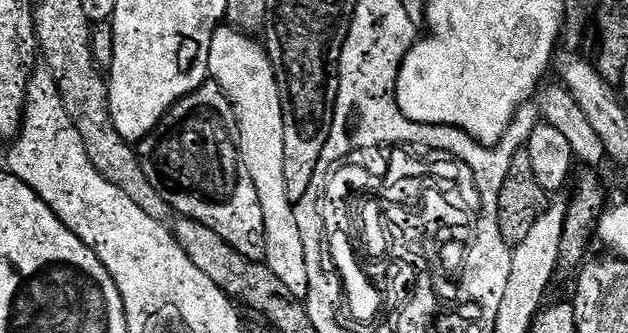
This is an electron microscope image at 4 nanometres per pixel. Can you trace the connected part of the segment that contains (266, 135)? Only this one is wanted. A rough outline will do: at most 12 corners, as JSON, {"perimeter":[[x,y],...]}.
{"perimeter":[[230,25],[210,78],[239,126],[265,216],[264,262],[303,301],[308,266],[285,189],[285,117],[266,46]]}

